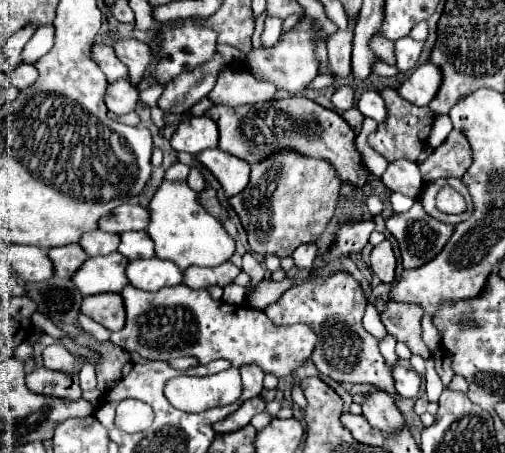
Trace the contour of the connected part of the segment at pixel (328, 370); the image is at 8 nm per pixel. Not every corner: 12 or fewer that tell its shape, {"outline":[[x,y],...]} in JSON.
{"outline":[[349,273],[294,281],[265,309],[319,333],[311,361],[339,383],[379,385],[391,367],[361,325],[367,299]]}

